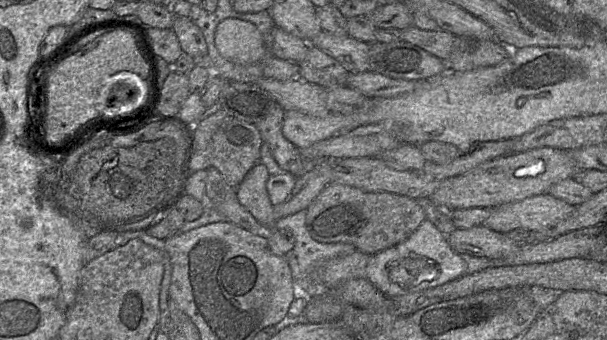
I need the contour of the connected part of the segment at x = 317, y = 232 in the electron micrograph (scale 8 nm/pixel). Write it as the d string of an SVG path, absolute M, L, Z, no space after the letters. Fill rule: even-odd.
M329 183L306 209L306 228L320 243L348 243L357 251L374 255L405 241L425 220L417 199L391 192L364 192Z

